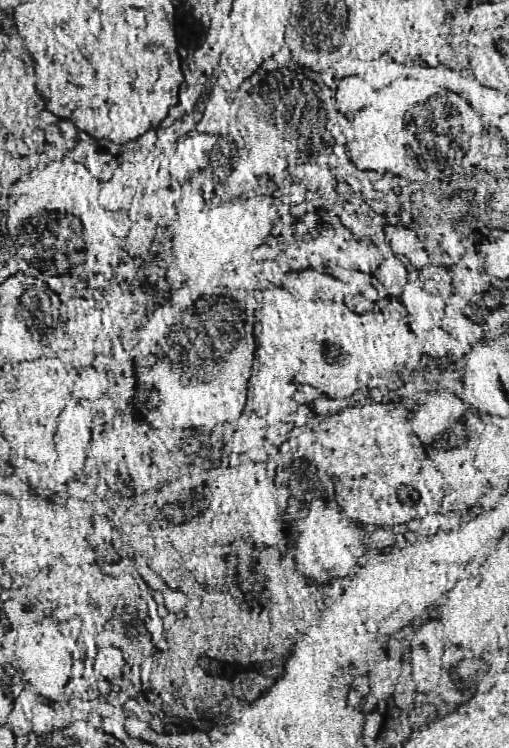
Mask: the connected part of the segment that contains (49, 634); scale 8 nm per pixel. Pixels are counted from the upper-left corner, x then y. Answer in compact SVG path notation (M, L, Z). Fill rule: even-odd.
M46 624L46 626L24 626L16 630L16 654L20 662L20 670L34 688L36 694L42 698L56 702L64 694L64 686L70 678L70 668L72 668L72 650L76 646L76 636L64 636L56 626Z

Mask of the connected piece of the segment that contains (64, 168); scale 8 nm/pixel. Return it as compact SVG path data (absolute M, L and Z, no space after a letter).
M70 158L50 162L38 174L26 176L12 186L6 230L22 272L60 292L64 286L74 286L82 278L108 270L114 250L130 228L130 220L126 210L100 208L100 188L102 182L84 164Z

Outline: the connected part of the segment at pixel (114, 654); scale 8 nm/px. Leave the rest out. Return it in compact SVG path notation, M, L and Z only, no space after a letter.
M106 646L106 648L98 650L96 660L94 660L94 670L104 680L116 680L116 678L120 678L122 666L124 666L124 660L122 660L122 652L118 648Z

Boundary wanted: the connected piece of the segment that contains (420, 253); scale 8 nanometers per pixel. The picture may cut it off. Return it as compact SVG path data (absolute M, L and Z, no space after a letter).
M420 246L420 248L416 248L412 254L408 254L406 260L408 260L414 268L422 268L422 266L428 264L428 254L426 254L426 250Z

